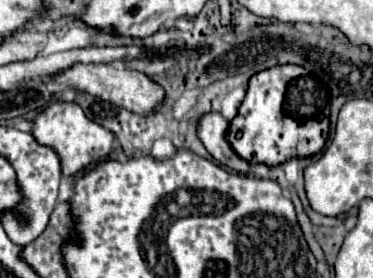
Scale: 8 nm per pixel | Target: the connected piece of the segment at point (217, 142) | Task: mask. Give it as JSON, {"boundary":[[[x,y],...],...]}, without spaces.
{"boundary":[[[208,113],[198,123],[198,137],[204,143],[204,147],[208,149],[208,153],[218,163],[222,163],[242,175],[248,175],[250,173],[248,161],[240,159],[238,153],[230,147],[228,139],[226,139],[228,125],[230,125],[230,121],[224,119],[220,113]]]}

